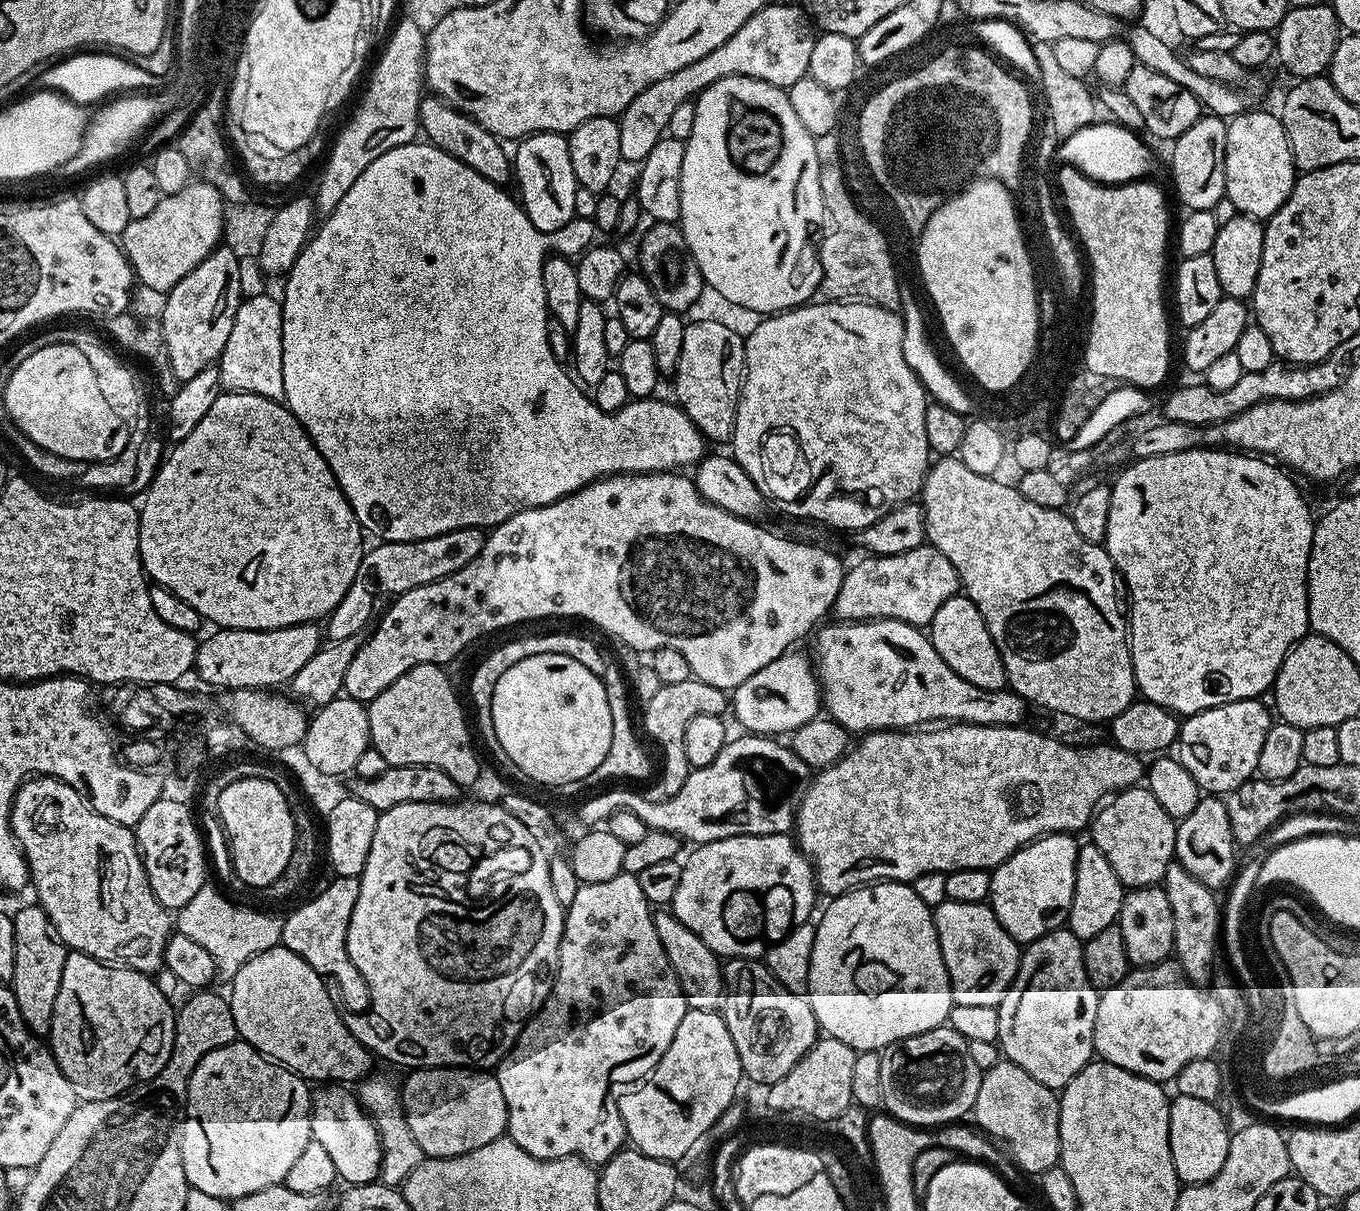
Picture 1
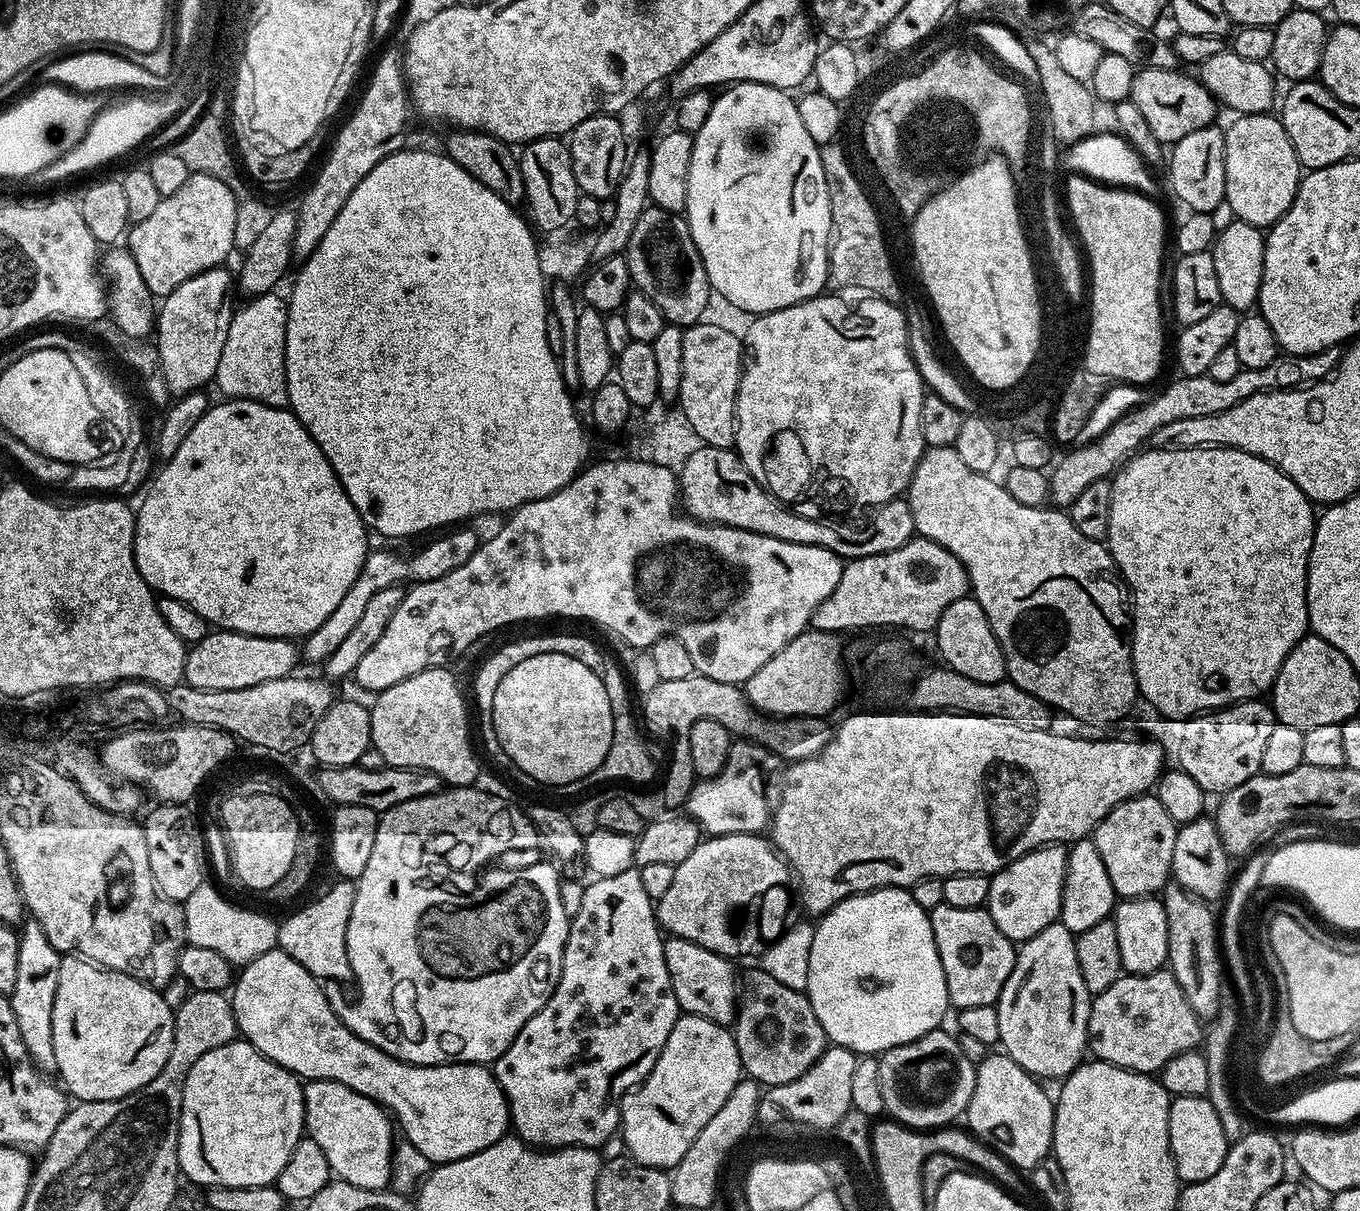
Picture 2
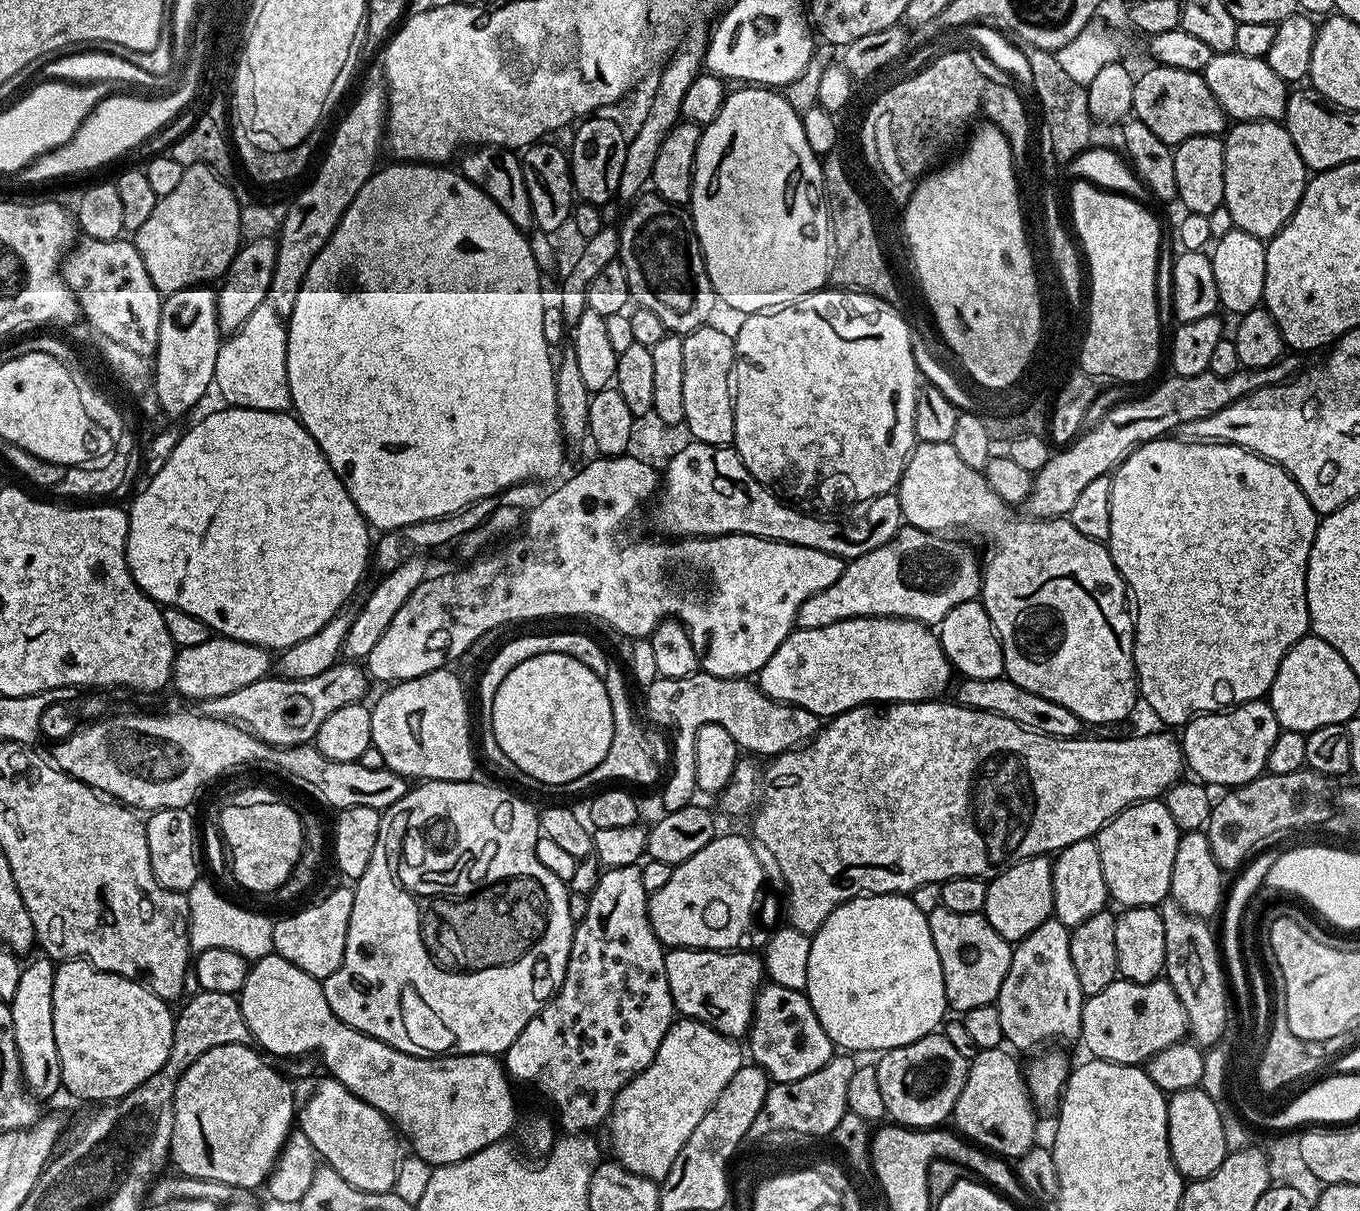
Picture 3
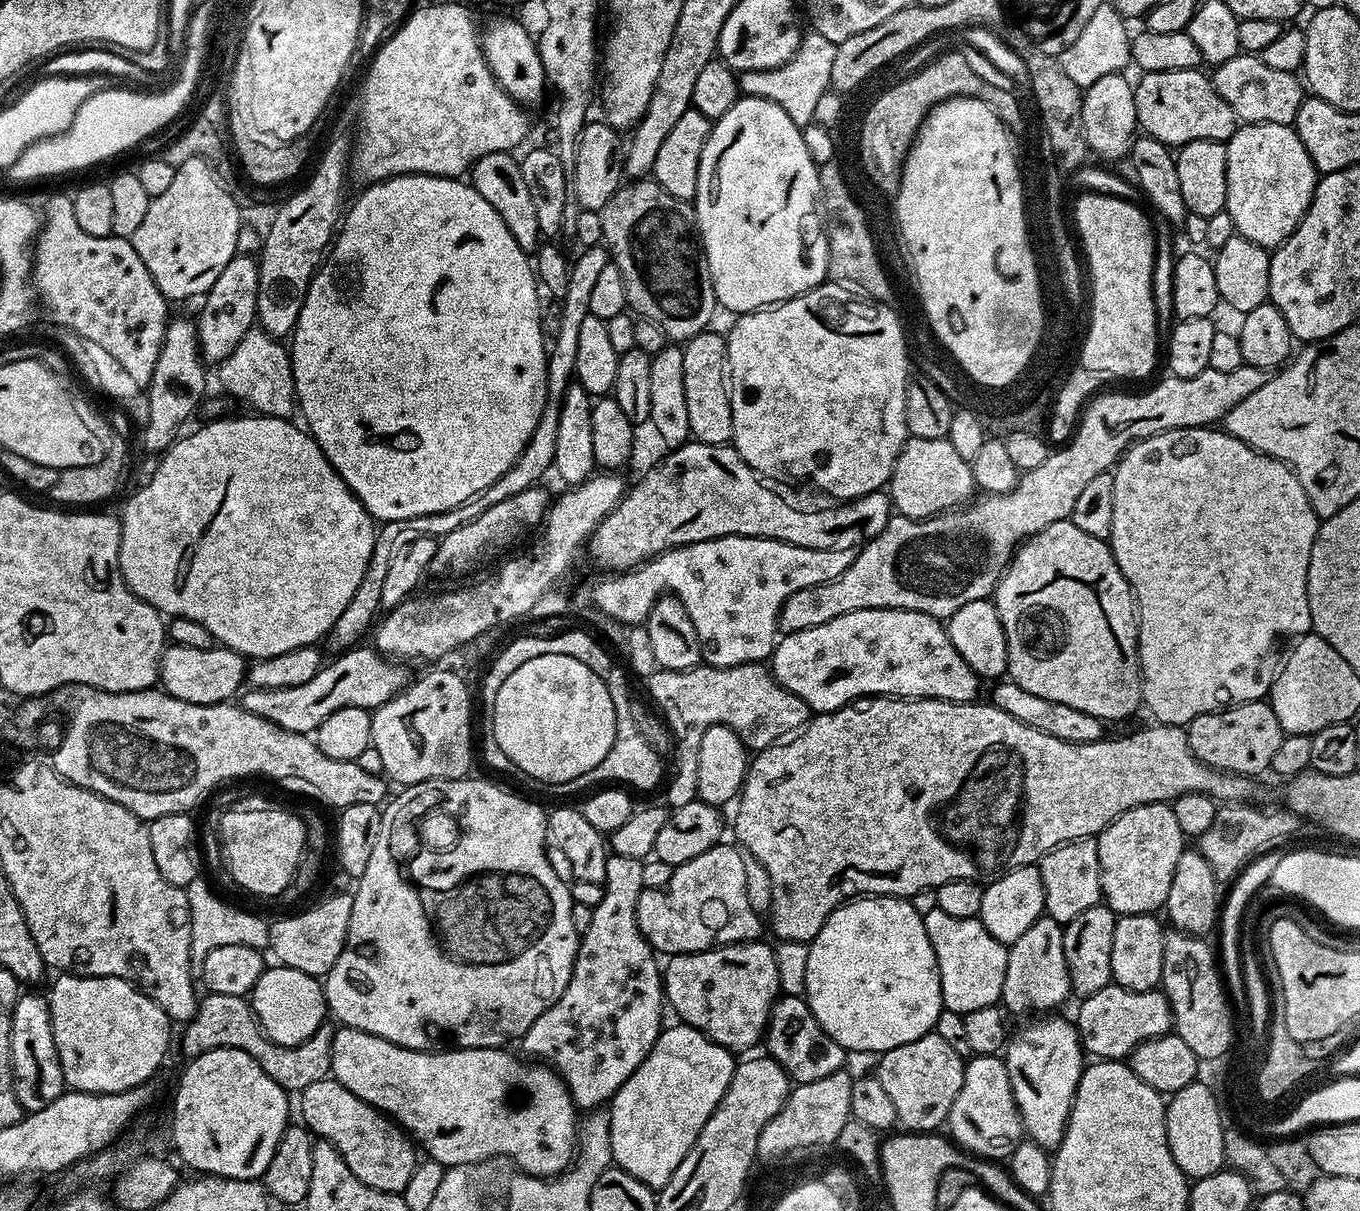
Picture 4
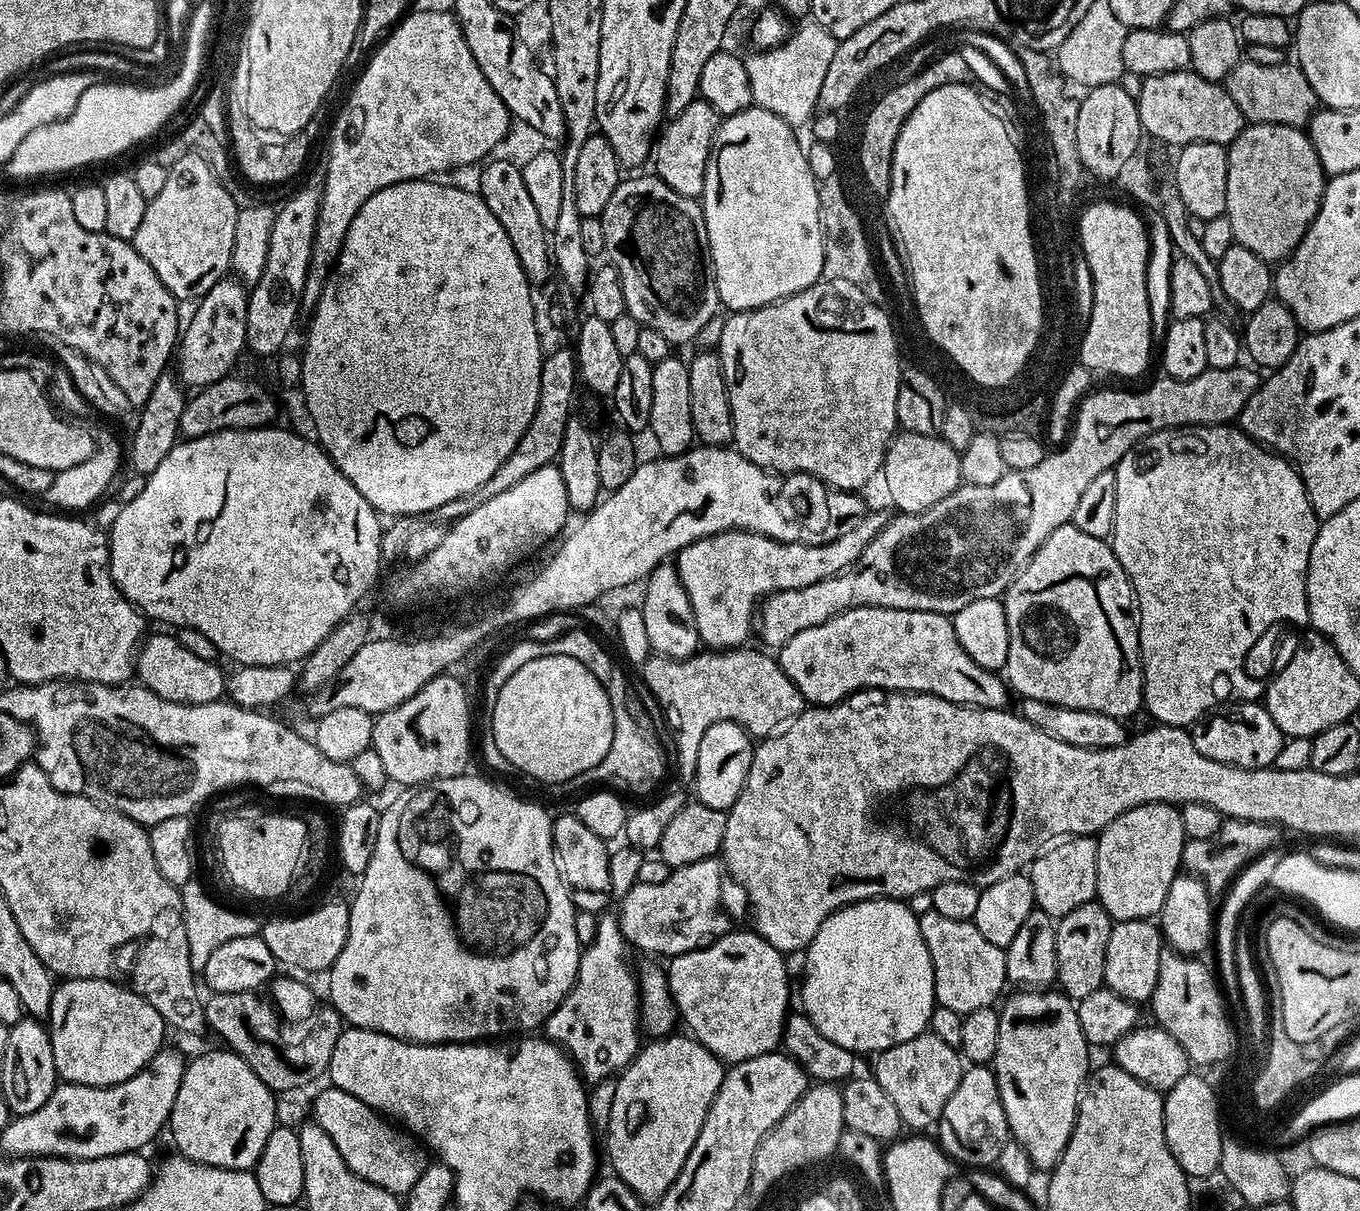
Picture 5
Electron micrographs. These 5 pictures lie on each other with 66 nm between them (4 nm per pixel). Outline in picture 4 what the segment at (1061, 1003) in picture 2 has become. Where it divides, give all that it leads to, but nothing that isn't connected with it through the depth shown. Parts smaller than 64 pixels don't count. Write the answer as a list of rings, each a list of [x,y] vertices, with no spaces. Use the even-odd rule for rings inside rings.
[[[1047,914],[1041,916],[1018,942],[1008,948],[1008,961],[1006,962],[1006,978],[1002,986],[1002,1004],[1009,1013],[1020,1016],[1023,1012],[1028,1014],[1048,1014],[1064,999],[1069,999],[1072,987],[1068,981],[1066,970],[1066,954],[1062,950],[1063,927]]]

